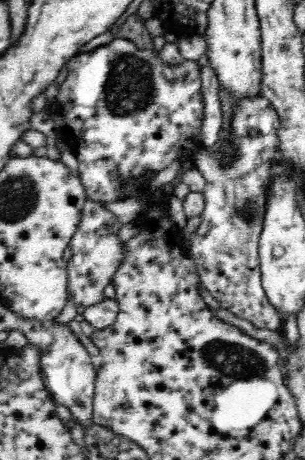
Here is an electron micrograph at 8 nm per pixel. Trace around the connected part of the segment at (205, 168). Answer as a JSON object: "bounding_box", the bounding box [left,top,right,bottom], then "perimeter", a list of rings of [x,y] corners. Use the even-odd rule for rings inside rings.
{"bounding_box":[184,95,284,331],"perimeter":[[[263,95],[256,97],[241,101],[232,110],[232,135],[240,154],[228,166],[219,164],[213,154],[203,150],[193,156],[196,159],[191,165],[200,170],[207,182],[203,190],[205,207],[200,225],[190,236],[184,235],[184,239],[190,246],[204,288],[222,309],[249,321],[258,329],[280,331],[284,319],[272,309],[261,285],[258,249],[265,213],[265,186],[271,175],[269,162],[278,152],[277,132],[281,122],[270,102]]]}

